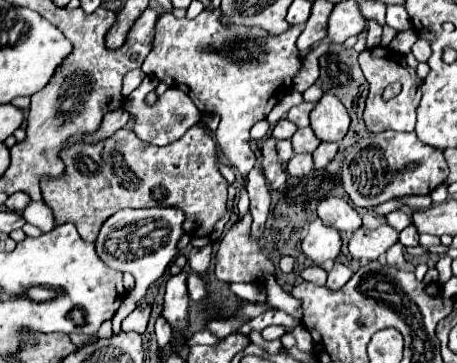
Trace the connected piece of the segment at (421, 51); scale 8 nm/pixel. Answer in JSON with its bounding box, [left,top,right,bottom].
[413,39,431,61]

